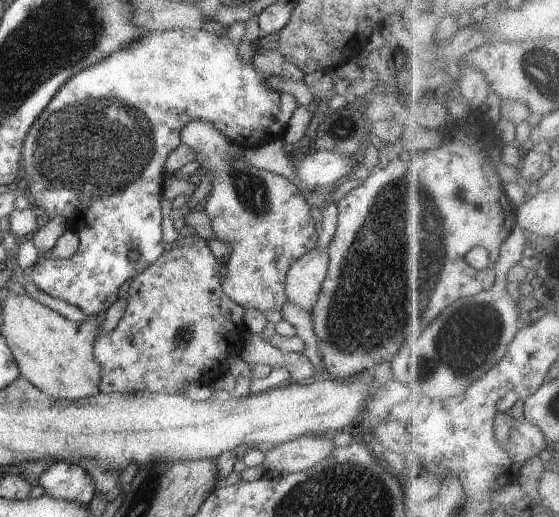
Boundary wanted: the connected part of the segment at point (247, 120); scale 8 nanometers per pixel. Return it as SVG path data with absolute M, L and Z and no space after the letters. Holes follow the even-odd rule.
M221 26L219 32L206 31L202 29L171 29L159 32L145 31L145 36L141 36L141 40L129 44L127 48L121 48L113 54L109 54L105 60L93 64L91 68L85 68L81 72L77 72L75 76L71 76L59 92L53 96L53 99L47 104L47 107L41 115L33 122L33 126L29 128L29 133L25 136L22 152L22 162L25 164L25 177L29 180L29 190L26 191L30 198L30 203L34 208L41 208L47 212L49 219L53 216L63 216L67 220L67 229L77 232L79 236L79 249L77 254L71 256L68 260L63 259L39 259L33 267L30 281L37 286L41 292L45 292L53 298L65 301L67 304L77 306L87 317L97 316L100 312L106 312L107 308L117 301L119 288L124 282L133 279L137 274L142 274L159 256L163 255L165 243L163 242L162 220L163 212L161 209L161 199L163 191L163 182L166 178L165 160L167 156L178 148L182 143L180 140L181 130L185 124L191 120L205 120L210 124L215 124L215 128L229 136L229 140L233 140L234 144L243 148L255 147L263 145L273 140L282 140L286 127L293 116L295 109L299 108L299 104L291 94L277 92L266 86L265 74L261 74L253 62L245 62L239 59L239 46L235 46L228 38L229 27ZM137 250L139 258L137 260L129 260L129 252Z

